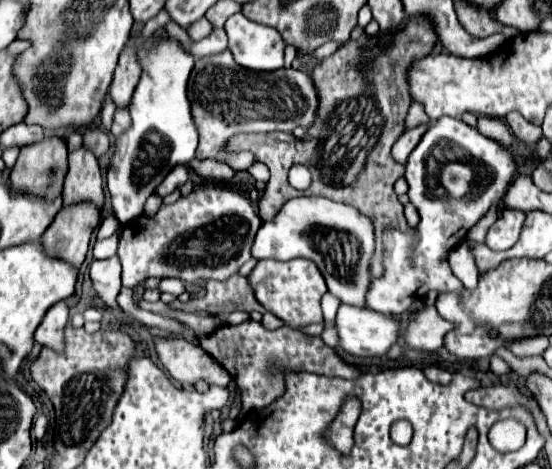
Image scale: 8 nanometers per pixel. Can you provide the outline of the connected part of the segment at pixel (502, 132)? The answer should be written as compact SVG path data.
M481 117L477 123L477 129L481 135L497 141L501 147L511 149L513 145L513 135L509 131L509 127L505 123L501 123L499 119L491 119L491 117Z

